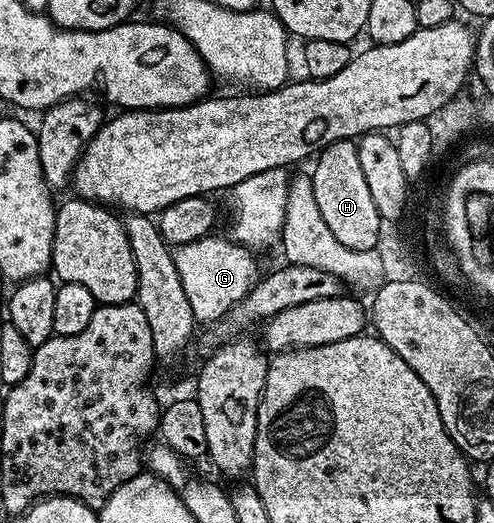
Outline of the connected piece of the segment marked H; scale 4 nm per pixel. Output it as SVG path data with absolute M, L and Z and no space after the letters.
M351 139L336 141L320 151L315 162L310 177L322 220L326 221L334 237L349 250L375 250L384 221L371 199L355 143Z

